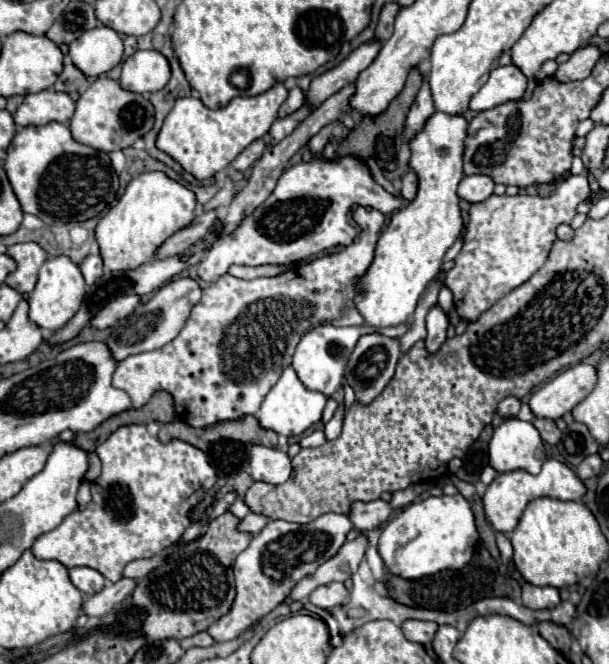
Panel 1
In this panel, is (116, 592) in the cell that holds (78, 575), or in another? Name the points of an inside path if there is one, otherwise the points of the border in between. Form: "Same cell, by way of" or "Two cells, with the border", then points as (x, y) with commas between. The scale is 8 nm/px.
Two cells, with the border (85, 597), (96, 595), (96, 592), (101, 592), (103, 590), (103, 587), (105, 587), (107, 581)

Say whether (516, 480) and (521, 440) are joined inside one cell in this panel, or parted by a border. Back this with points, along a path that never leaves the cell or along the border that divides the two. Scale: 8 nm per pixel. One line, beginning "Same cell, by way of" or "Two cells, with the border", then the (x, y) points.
Two cells, with the border (499, 473), (523, 470), (527, 471), (527, 473), (530, 473), (531, 475), (538, 475), (541, 472), (543, 463), (545, 463), (545, 461), (549, 457)

